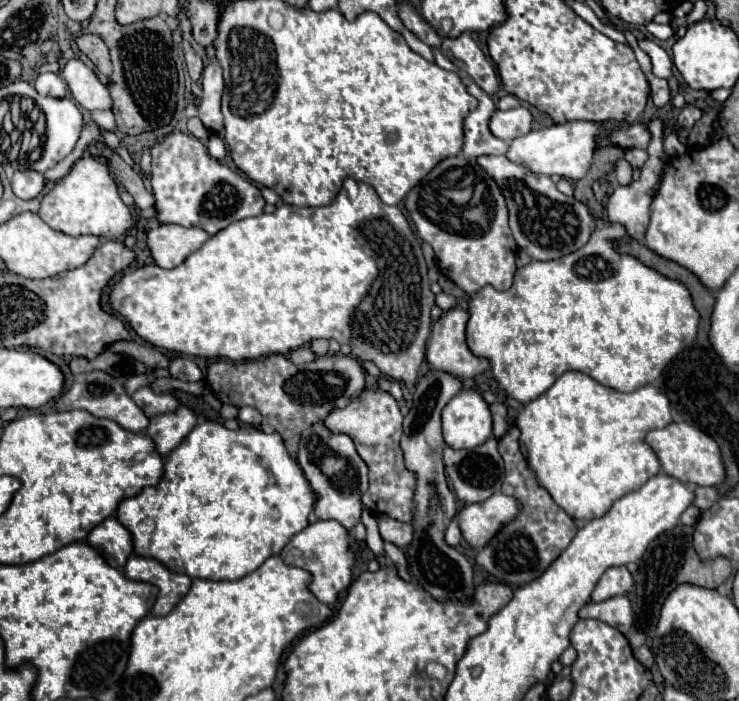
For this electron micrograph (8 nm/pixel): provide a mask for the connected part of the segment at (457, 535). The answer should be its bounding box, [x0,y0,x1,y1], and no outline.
[445,518,461,546]

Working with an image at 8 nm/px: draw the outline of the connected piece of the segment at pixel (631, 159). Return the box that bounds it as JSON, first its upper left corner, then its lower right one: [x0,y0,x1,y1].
[625,148,649,168]

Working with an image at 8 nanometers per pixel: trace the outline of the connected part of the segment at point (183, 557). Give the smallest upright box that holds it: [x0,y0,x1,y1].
[117,420,317,580]

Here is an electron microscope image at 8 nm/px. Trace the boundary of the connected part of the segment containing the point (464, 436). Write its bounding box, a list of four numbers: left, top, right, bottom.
[443,390,493,450]

